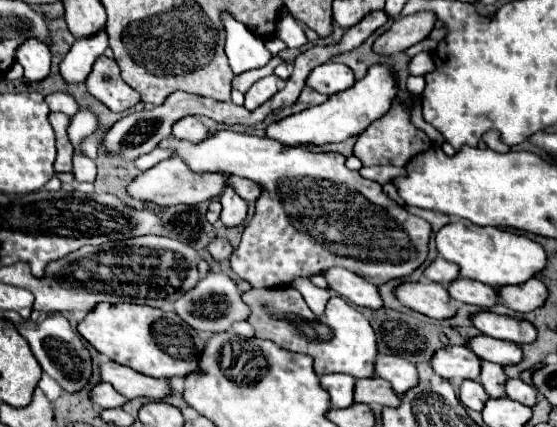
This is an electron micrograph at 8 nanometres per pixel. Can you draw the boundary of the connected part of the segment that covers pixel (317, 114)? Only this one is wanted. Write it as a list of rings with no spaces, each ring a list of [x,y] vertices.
[[[371,66],[363,80],[355,82],[351,88],[339,94],[329,96],[327,102],[271,122],[265,130],[265,136],[277,140],[283,146],[321,146],[329,142],[343,142],[351,136],[361,134],[373,120],[381,118],[391,108],[391,100],[395,98],[395,94],[397,84],[393,72],[385,66]]]

